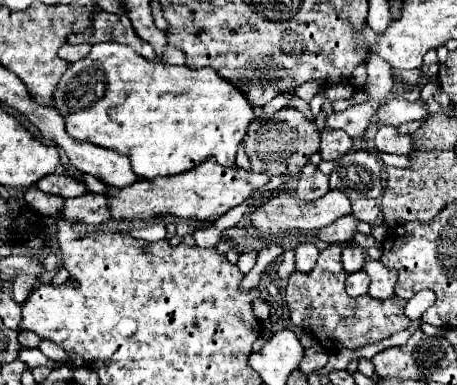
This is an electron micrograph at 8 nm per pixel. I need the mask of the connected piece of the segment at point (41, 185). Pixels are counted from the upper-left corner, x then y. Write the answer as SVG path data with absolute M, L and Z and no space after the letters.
M49 174L45 178L41 178L37 182L37 188L45 194L53 194L59 198L75 198L85 194L85 184L73 180L71 176L57 176L57 174Z

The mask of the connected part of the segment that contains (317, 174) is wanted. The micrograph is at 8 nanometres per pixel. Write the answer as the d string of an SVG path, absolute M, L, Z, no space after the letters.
M309 162L299 174L299 184L295 192L301 200L317 200L329 192L329 180L317 166Z

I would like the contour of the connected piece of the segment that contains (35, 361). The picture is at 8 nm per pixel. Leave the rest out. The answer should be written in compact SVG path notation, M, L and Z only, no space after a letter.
M24 349L20 351L18 359L27 364L29 369L45 366L50 369L59 368L59 364L51 362L39 349Z

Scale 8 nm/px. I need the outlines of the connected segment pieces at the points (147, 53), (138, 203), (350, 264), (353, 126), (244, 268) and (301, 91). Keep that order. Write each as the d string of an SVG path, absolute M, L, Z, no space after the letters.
M93 12L91 26L85 32L79 34L69 34L67 36L69 44L99 44L99 42L119 42L131 46L135 52L145 56L147 60L155 58L155 52L149 44L145 44L133 30L131 20L127 14L109 14L109 12Z
M209 158L191 172L169 178L139 180L127 188L107 188L105 196L111 220L149 220L163 214L193 220L217 220L227 210L247 200L253 190L261 188L267 182L269 178L265 174L255 174L239 166L221 166L215 158Z
M347 246L343 250L343 268L351 274L351 272L359 272L361 266L367 262L367 256L365 256L365 250L359 248L359 246Z
M369 100L361 106L353 106L345 112L333 112L327 118L327 126L329 128L341 128L345 130L351 138L359 138L361 134L365 134L367 122L371 118L371 114L377 110L379 102L377 100Z
M245 252L245 254L239 256L237 266L239 266L239 270L241 270L243 274L247 274L247 272L255 266L255 260L257 260L257 252Z
M309 81L303 83L301 86L293 88L292 92L302 100L309 103L311 99L317 94L321 88L321 84L318 81Z

